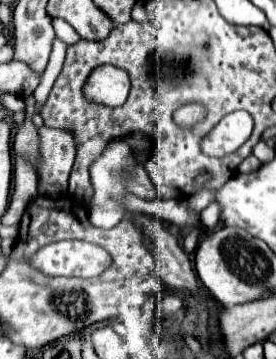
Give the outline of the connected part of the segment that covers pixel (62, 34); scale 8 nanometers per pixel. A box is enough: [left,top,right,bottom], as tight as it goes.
[53,19,79,45]

